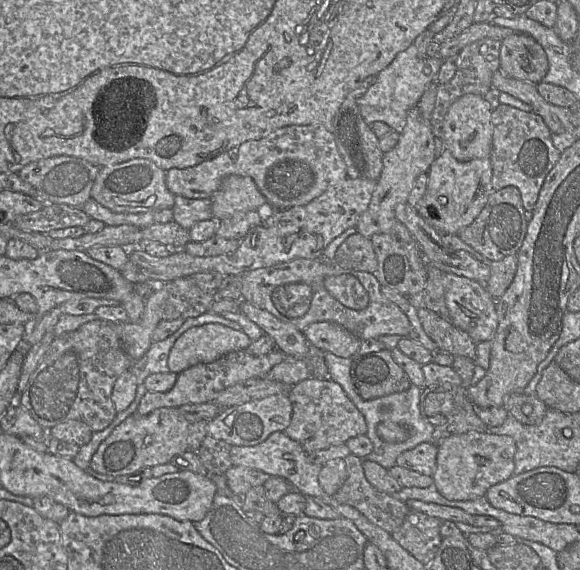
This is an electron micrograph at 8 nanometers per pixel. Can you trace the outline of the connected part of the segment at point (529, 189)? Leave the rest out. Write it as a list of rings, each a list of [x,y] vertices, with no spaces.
[[[500,104],[492,110],[491,122],[493,126],[492,148],[490,153],[492,188],[494,191],[497,191],[508,186],[516,187],[521,194],[523,208],[528,212],[532,212],[544,180],[558,162],[561,152],[553,145],[552,133],[543,119],[534,112],[524,112],[512,106]]]

